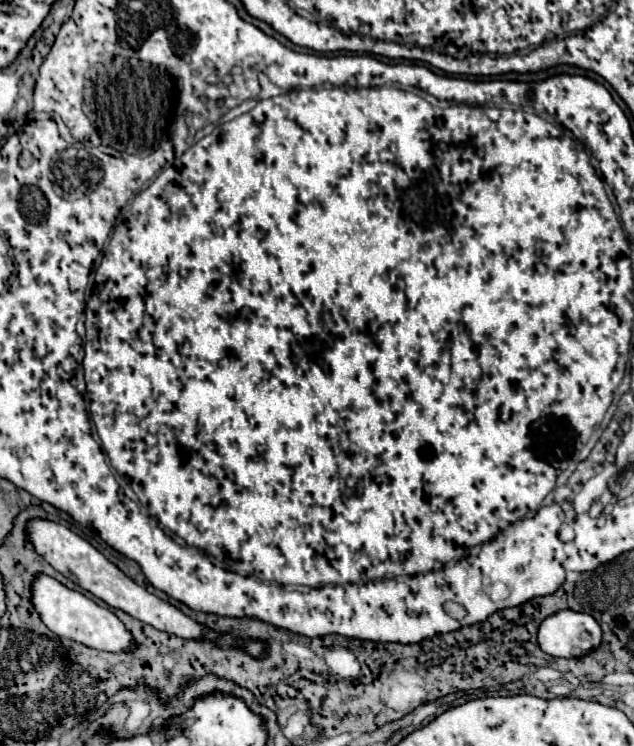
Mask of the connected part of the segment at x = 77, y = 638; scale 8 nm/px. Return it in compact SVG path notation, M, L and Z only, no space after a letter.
M36 574L32 580L32 606L40 614L42 622L50 632L54 632L60 638L68 638L74 642L80 642L88 648L96 650L108 650L108 652L128 652L134 648L132 634L126 630L126 626L112 614L112 610L98 606L94 600L84 596L78 590L66 588L62 582L54 580L48 574Z

